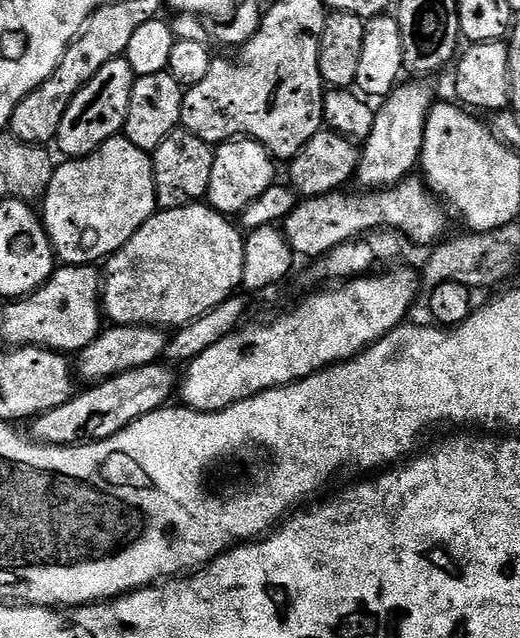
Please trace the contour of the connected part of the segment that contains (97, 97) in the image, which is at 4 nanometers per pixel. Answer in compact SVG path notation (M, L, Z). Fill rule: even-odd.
M121 57L114 61L106 61L94 77L70 101L70 109L62 116L62 125L58 125L58 133L54 147L68 159L81 159L84 155L94 153L107 139L121 134L126 121L126 113L130 109L130 93L138 76L133 73L128 60Z

